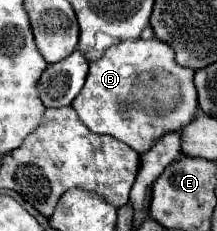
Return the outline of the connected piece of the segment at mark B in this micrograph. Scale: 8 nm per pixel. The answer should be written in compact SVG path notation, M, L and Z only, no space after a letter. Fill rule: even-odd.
M133 39L133 41L123 41L113 47L109 47L103 57L97 61L89 63L89 75L87 81L81 89L81 93L75 97L71 103L73 109L79 113L79 119L93 131L101 135L113 135L115 139L127 143L131 149L135 149L139 155L149 151L165 133L173 133L183 129L197 113L197 91L193 85L193 69L185 69L177 65L173 57L173 49L165 45L165 41L153 39ZM153 69L163 69L171 73L181 89L181 99L177 107L161 117L151 117L139 107L127 107L131 101L131 89L137 81L137 75L143 71L153 71Z

